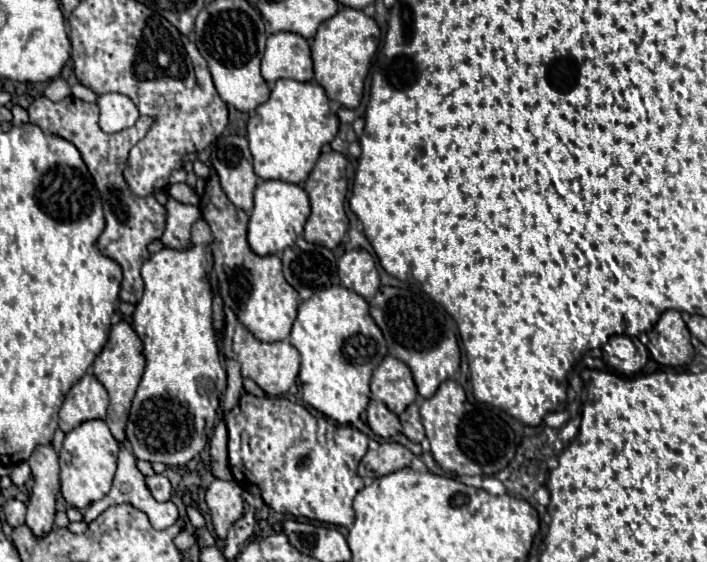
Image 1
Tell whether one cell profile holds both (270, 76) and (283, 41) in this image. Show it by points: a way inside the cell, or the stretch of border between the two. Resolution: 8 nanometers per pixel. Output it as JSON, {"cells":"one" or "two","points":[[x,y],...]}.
{"cells":"one","points":[[281,54]]}

